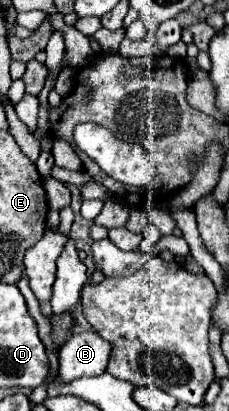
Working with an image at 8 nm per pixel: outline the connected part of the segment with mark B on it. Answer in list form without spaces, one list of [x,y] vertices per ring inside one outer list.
[[[96,332],[74,334],[60,348],[58,378],[72,382],[84,376],[98,376],[106,370],[110,358],[110,344]]]

